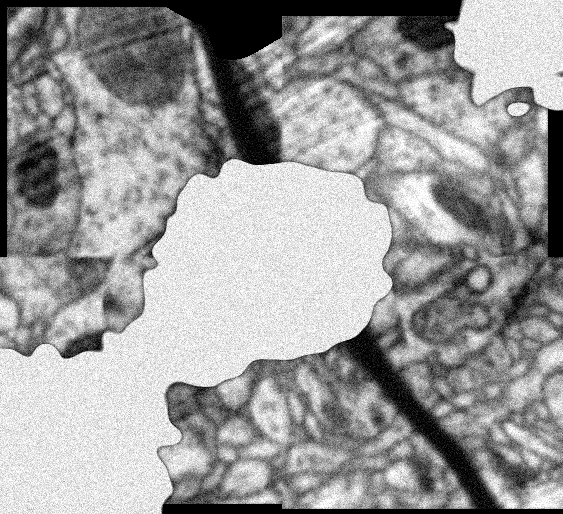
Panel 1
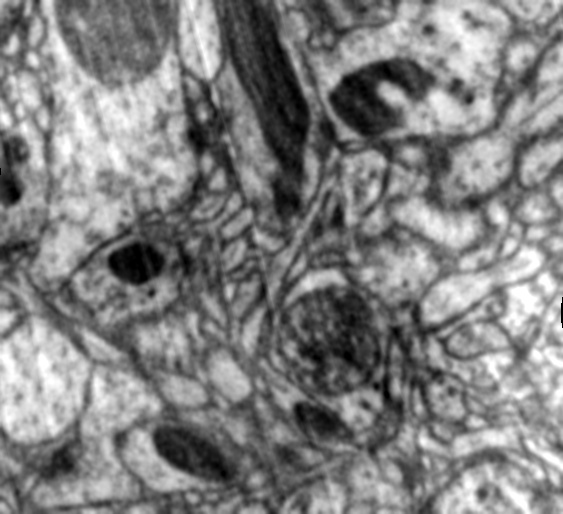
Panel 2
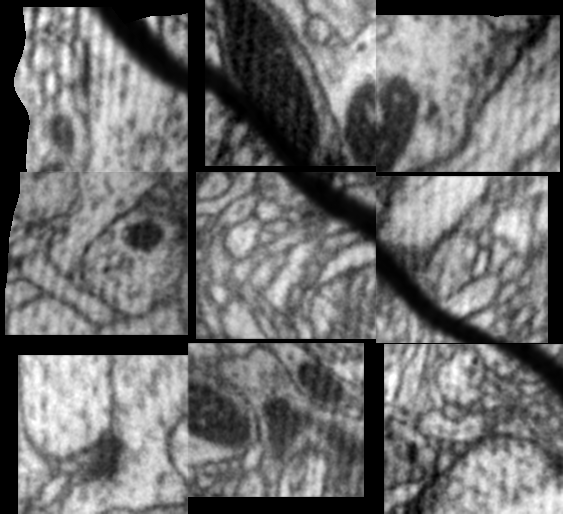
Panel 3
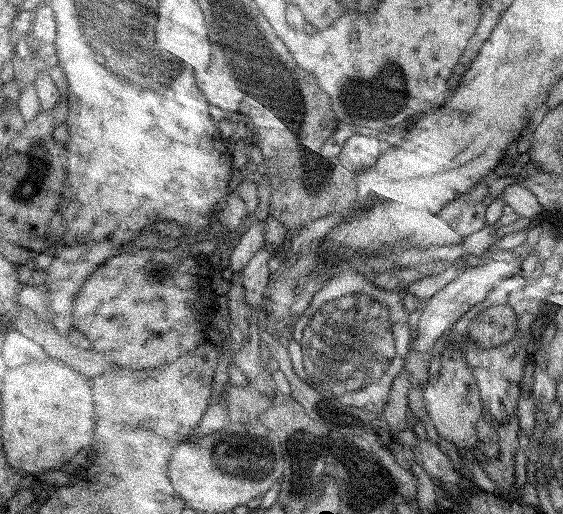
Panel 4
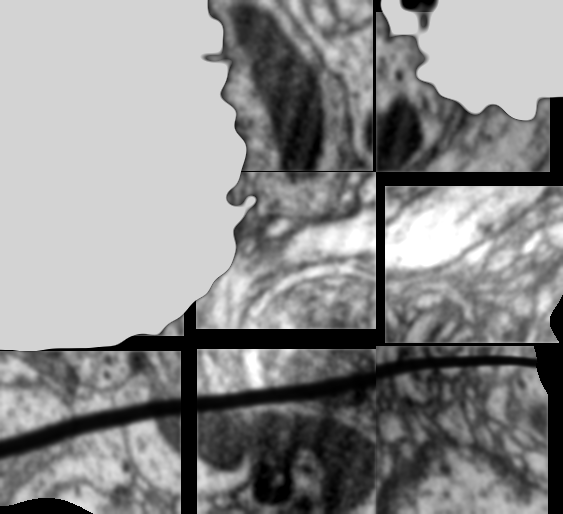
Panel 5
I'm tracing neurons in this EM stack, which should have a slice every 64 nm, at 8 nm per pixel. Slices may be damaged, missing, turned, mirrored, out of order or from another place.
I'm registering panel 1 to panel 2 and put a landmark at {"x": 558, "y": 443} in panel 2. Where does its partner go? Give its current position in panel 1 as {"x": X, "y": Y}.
{"x": 535, "y": 424}

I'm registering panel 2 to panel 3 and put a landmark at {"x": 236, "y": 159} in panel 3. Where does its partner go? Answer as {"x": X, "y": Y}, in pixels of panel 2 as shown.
{"x": 215, "y": 186}

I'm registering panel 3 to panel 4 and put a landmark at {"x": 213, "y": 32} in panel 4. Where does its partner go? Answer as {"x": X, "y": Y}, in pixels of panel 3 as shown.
{"x": 229, "y": 55}

